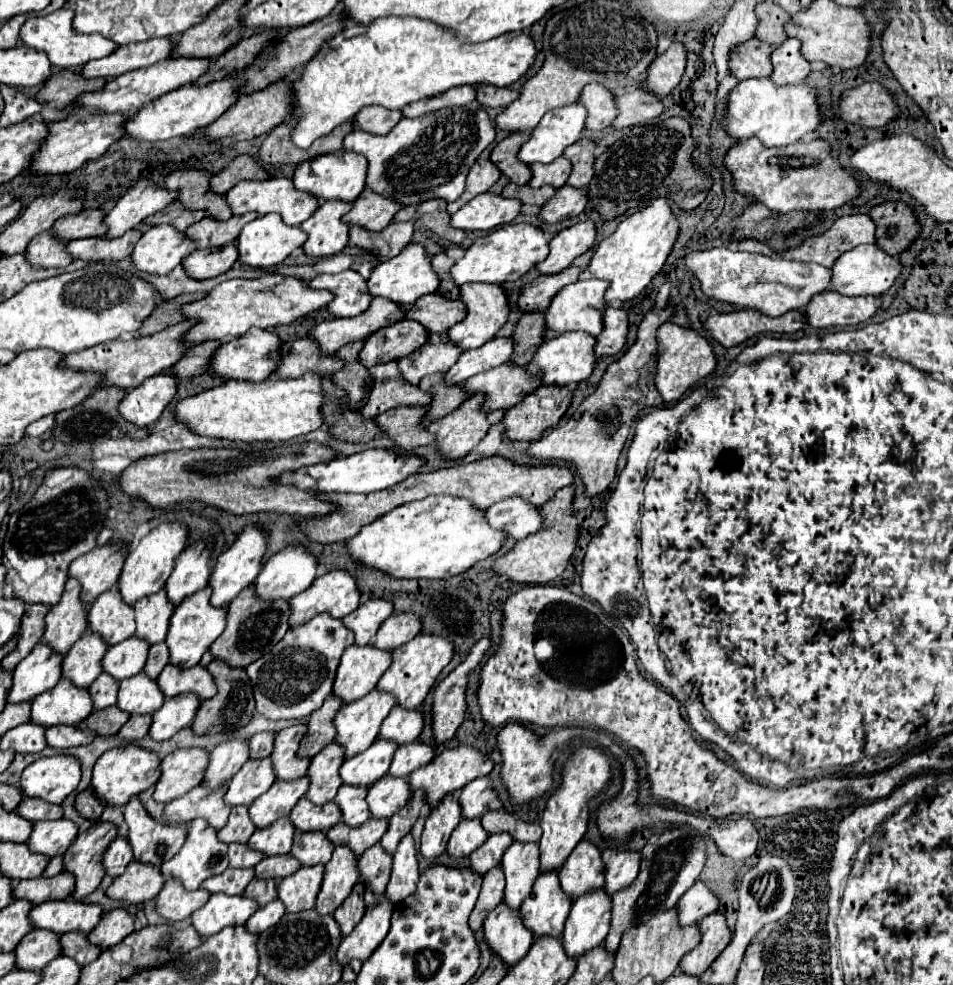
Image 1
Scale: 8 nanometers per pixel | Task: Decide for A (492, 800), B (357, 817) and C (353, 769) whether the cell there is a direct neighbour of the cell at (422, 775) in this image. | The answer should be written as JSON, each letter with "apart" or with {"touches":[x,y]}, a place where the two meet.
{"A":{"touches":[472,779]},"B":"apart","C":"apart"}

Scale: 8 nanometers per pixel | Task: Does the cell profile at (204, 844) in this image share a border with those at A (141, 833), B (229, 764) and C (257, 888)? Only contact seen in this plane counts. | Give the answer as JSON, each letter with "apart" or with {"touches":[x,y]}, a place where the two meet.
{"A":{"touches":[180,848]},"B":"apart","C":"apart"}

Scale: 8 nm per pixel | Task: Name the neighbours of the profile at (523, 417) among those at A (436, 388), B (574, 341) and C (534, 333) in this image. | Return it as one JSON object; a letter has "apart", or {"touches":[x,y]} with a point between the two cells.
{"A":"apart","B":{"touches":[558,385]},"C":"apart"}

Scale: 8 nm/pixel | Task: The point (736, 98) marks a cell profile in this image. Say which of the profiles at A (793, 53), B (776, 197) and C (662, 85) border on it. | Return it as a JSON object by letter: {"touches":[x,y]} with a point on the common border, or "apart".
{"A":{"touches":[784,84]},"B":{"touches":[767,145]},"C":"apart"}

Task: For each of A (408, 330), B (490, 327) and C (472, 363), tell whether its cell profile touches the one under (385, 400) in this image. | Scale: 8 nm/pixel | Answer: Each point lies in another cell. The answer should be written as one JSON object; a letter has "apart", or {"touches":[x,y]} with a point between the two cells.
{"A":{"touches":[382,363]},"B":"apart","C":"apart"}

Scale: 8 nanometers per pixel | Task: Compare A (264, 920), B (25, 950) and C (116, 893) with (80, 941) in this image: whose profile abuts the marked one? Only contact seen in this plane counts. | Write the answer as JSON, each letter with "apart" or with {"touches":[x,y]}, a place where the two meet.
{"A":"apart","B":{"touches":[60,944]},"C":"apart"}

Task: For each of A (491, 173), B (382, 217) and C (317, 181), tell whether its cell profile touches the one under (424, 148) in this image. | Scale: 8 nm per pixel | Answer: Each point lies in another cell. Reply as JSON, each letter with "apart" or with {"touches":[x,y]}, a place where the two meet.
{"A":{"touches":[465,183]},"B":{"touches":[384,196]},"C":{"touches":[361,156]}}

